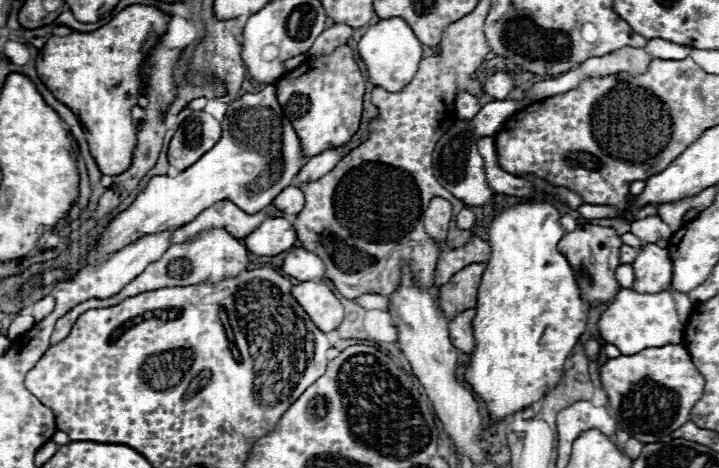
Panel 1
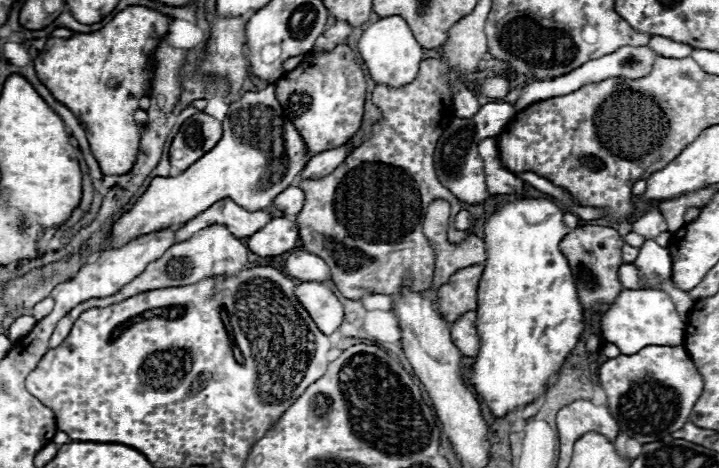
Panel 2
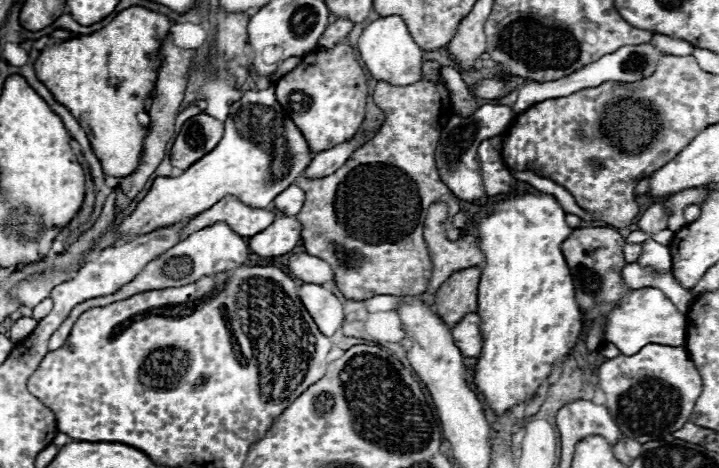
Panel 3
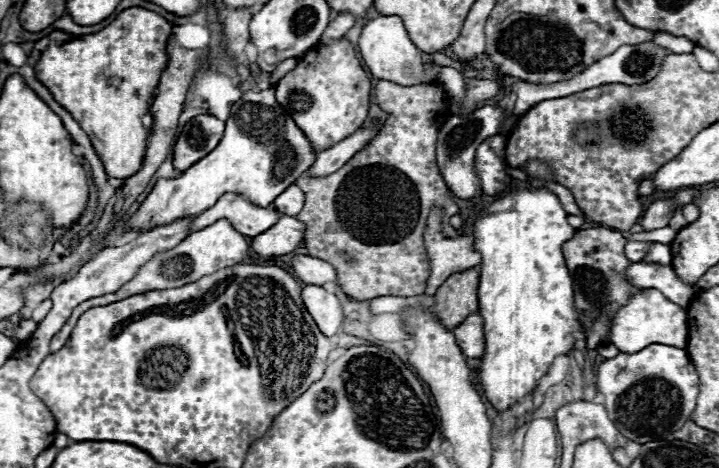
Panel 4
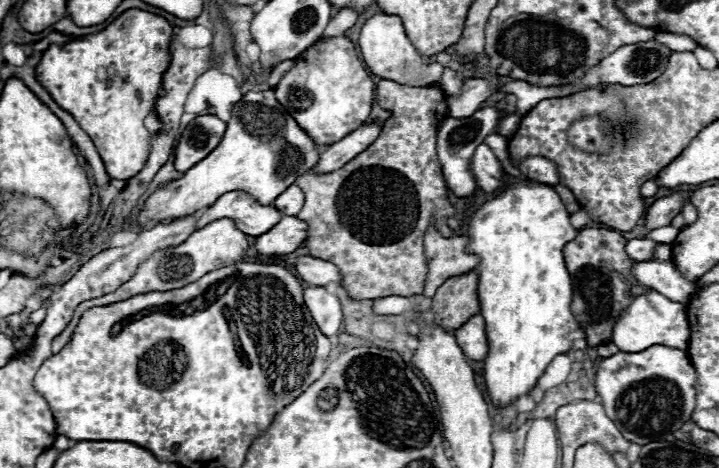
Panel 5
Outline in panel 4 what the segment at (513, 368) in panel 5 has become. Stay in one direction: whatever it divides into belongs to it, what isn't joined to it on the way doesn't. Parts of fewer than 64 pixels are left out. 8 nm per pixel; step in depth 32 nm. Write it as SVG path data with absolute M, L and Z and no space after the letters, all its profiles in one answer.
M540 188L510 190L504 198L486 206L486 210L474 222L474 248L482 254L480 286L478 286L478 314L484 318L484 356L480 358L478 380L488 402L504 412L518 400L530 396L540 378L548 374L550 364L556 356L568 354L576 338L562 338L578 332L582 326L574 308L572 276L562 256L562 244L574 236L574 228L566 222L566 212L558 198Z

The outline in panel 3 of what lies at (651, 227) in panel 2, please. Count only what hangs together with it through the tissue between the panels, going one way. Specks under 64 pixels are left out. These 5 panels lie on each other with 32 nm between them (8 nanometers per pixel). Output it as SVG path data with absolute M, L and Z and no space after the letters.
M658 202L658 204L652 204L644 214L642 218L636 222L638 230L644 232L644 234L656 234L660 230L666 230L666 214L664 214L664 206Z

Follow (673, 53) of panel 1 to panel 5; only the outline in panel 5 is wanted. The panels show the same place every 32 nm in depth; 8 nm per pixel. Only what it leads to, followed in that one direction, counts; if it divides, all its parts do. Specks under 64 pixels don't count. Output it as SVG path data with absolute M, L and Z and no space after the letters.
M658 32L654 36L654 40L658 44L668 46L672 52L692 52L698 46L692 38L688 38L684 34L670 34L670 32Z

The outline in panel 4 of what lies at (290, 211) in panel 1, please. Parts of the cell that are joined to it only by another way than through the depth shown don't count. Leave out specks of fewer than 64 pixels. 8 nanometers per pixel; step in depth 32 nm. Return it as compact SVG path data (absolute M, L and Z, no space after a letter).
M292 184L288 186L276 200L274 200L274 208L286 216L296 216L300 212L300 208L304 206L304 192Z

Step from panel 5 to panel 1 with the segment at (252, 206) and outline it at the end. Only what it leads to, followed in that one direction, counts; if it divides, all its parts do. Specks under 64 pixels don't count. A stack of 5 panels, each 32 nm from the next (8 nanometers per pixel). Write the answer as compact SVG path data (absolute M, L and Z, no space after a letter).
M218 202L218 204L210 206L210 208L206 208L200 216L196 216L186 226L174 230L172 238L170 238L170 244L184 244L188 240L194 240L198 232L204 232L208 228L224 228L230 236L244 238L256 226L262 224L264 216L266 216L264 212L246 214L244 210L234 206L232 202Z

